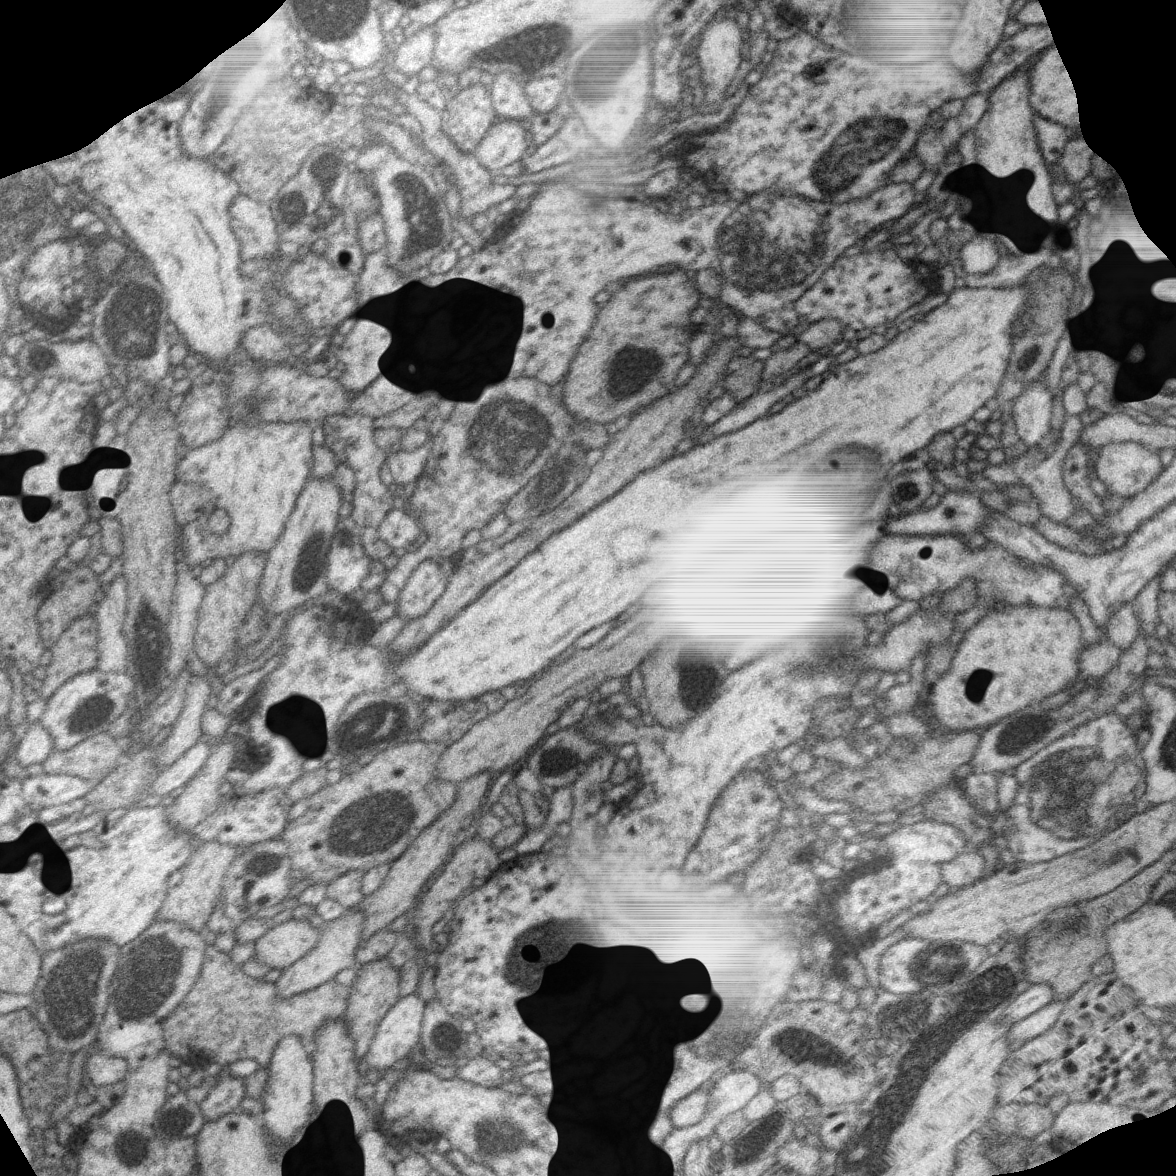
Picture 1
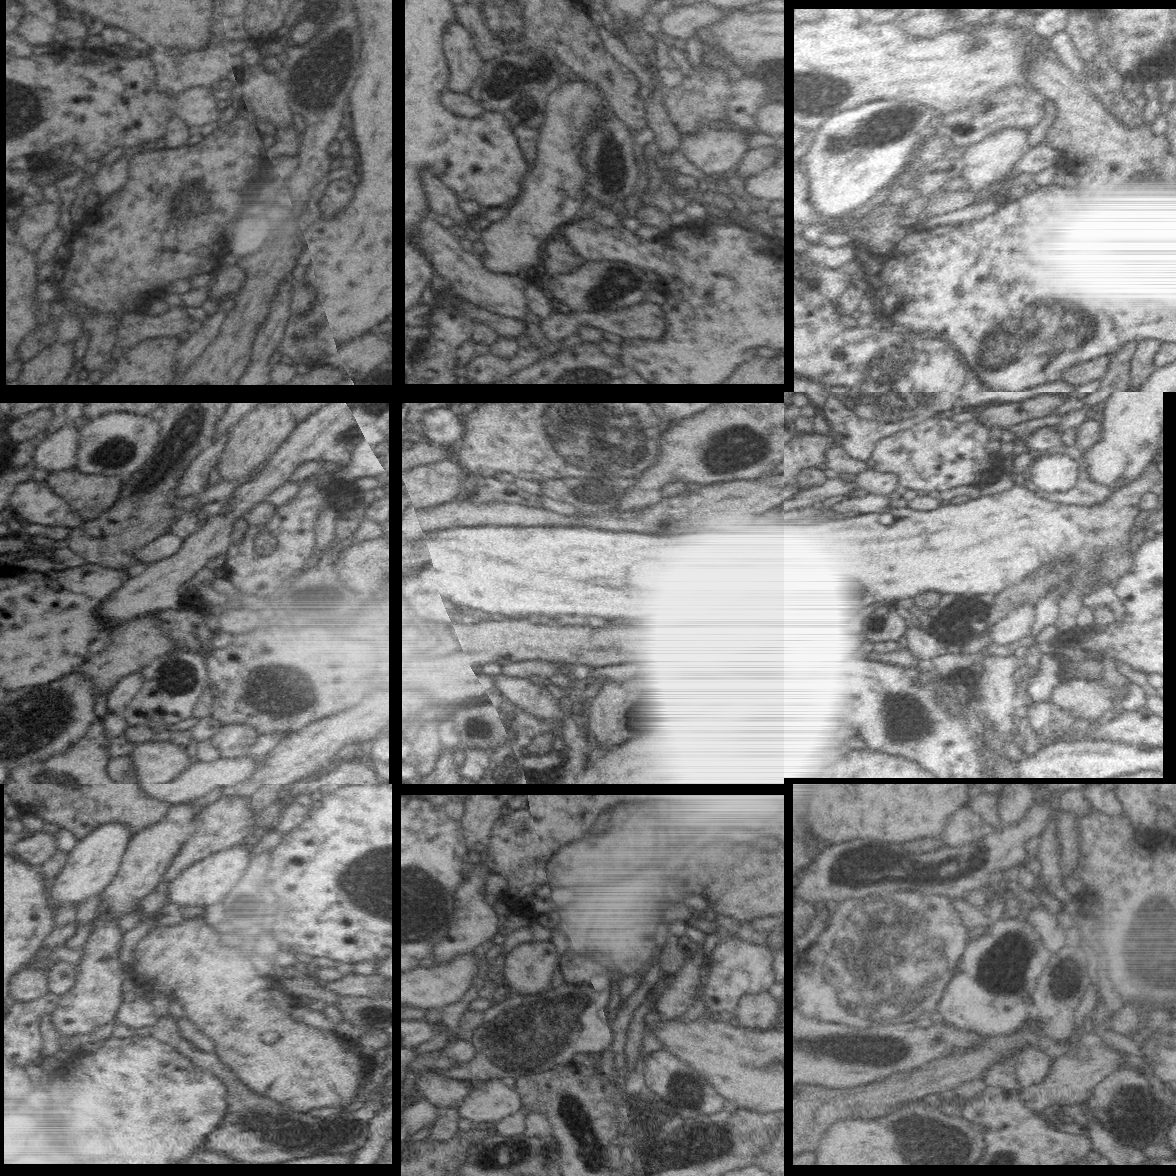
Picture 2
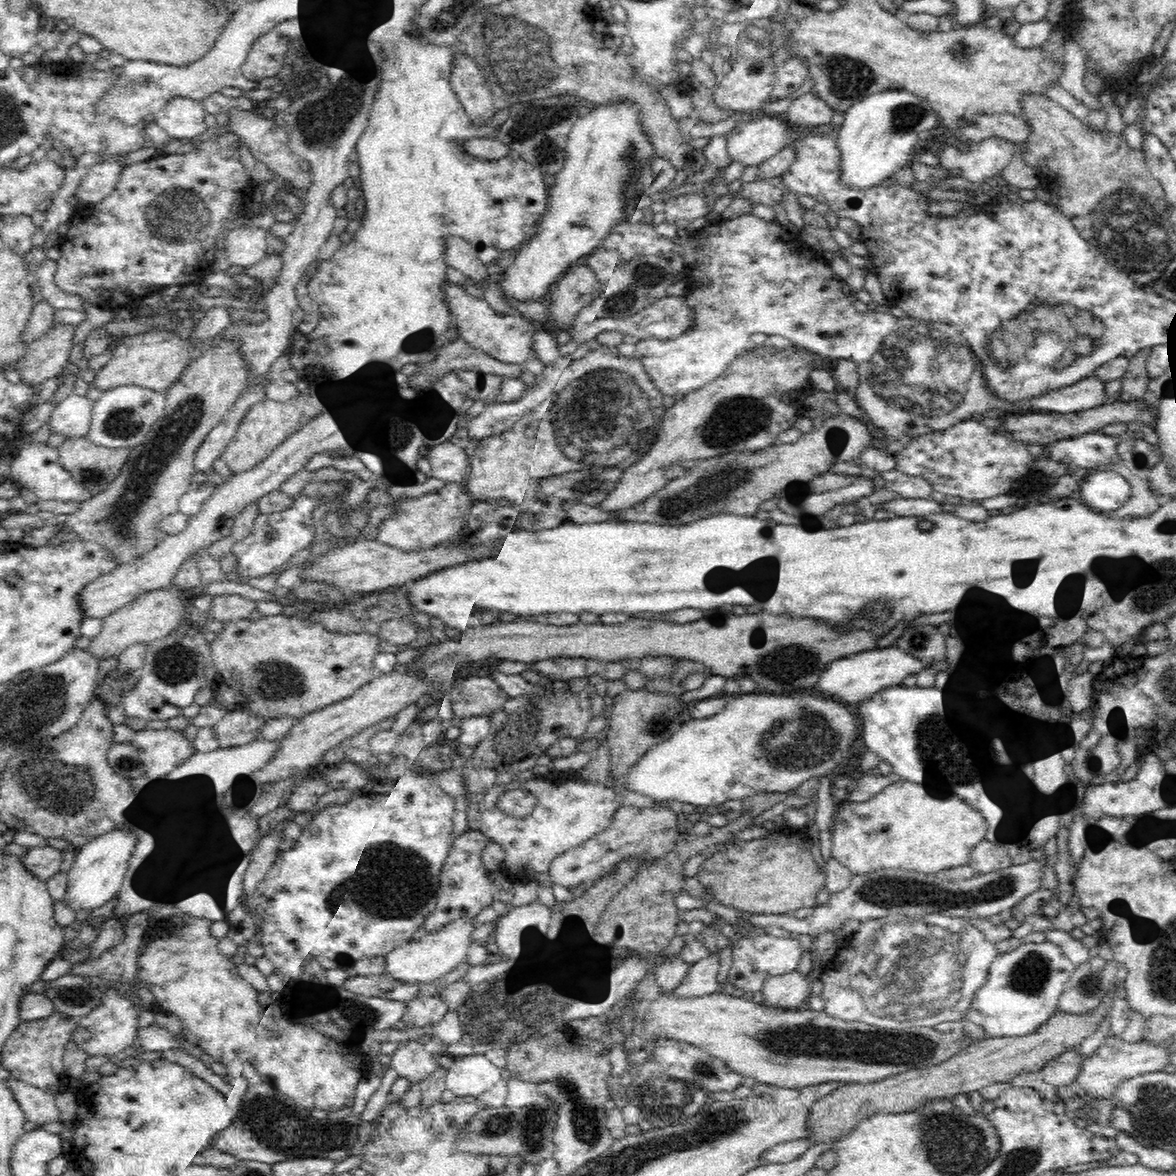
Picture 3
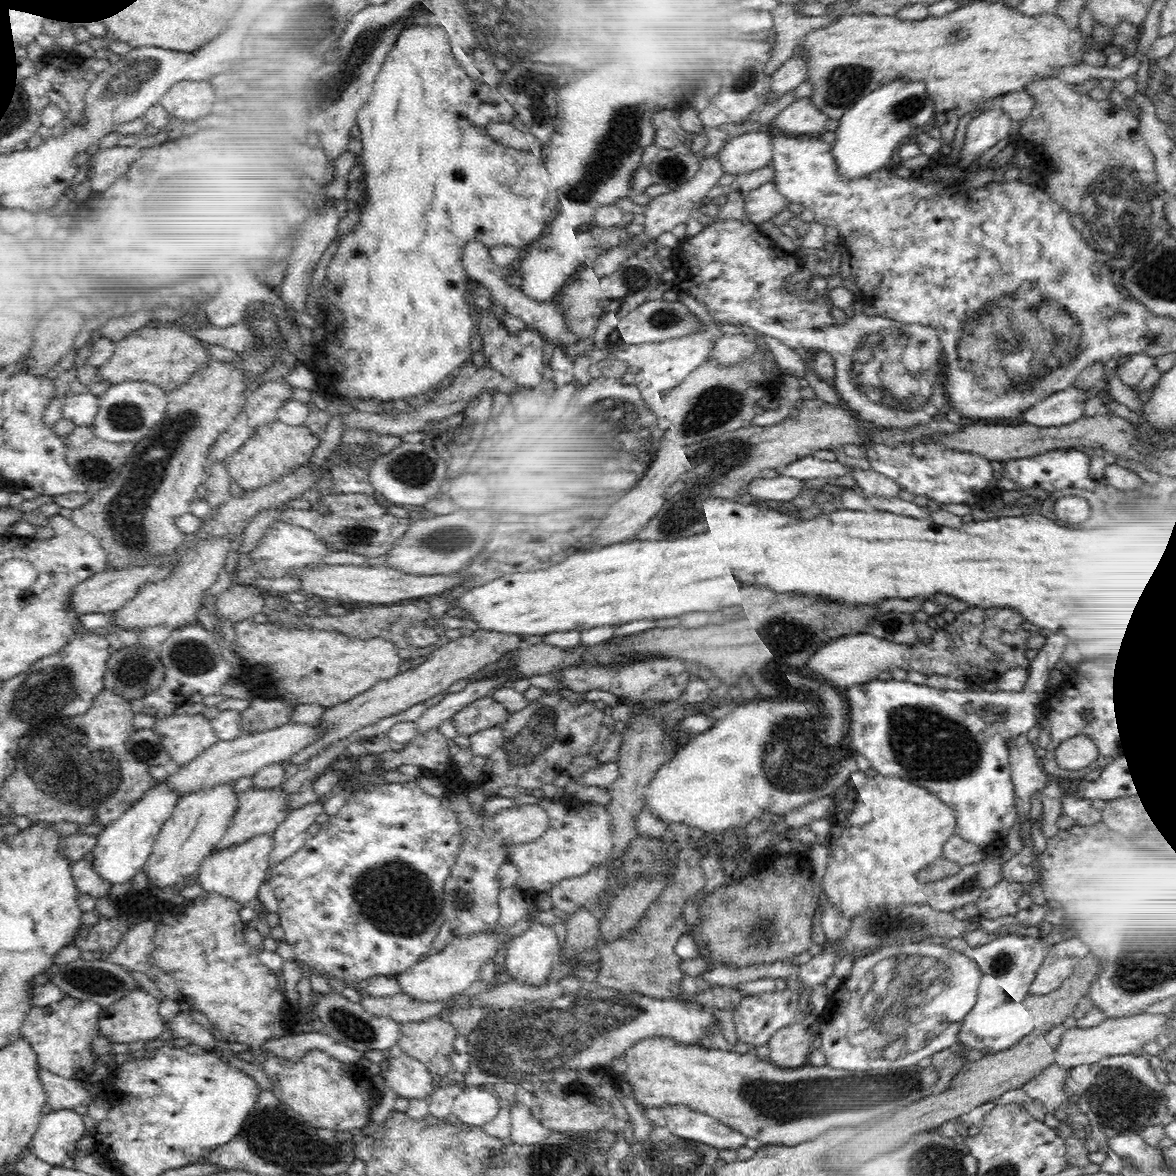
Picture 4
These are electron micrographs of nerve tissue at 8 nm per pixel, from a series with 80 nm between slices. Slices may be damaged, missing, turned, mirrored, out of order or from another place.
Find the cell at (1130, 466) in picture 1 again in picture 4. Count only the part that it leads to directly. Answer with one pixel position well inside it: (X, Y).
(1077, 754)

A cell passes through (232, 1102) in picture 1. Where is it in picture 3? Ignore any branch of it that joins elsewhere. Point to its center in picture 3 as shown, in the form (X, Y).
(44, 862)

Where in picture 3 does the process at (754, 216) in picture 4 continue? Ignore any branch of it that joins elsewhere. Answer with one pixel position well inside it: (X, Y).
(769, 193)

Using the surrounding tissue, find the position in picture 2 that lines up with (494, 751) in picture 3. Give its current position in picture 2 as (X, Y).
(498, 778)

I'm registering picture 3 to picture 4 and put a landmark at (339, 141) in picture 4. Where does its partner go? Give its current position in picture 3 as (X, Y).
(335, 165)

